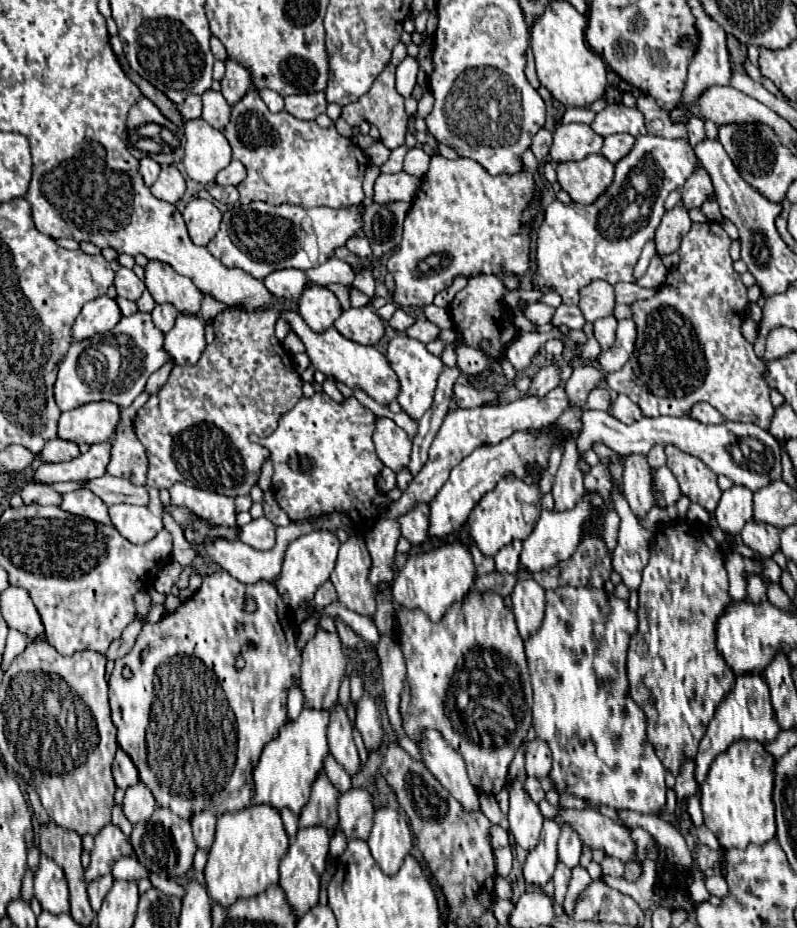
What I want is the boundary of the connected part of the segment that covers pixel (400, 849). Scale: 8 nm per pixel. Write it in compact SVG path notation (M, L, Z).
M389 806L373 816L373 828L367 838L371 856L385 874L395 874L413 846L413 834L405 816Z

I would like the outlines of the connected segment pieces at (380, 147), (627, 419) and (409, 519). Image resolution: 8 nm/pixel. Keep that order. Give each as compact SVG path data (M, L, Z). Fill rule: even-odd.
M375 142L373 146L369 146L369 148L365 150L365 154L367 154L367 158L369 158L371 164L377 164L377 166L379 166L379 164L387 162L391 150L389 150L383 142Z
M619 394L619 398L611 406L611 416L623 424L633 424L633 422L637 422L637 418L641 418L641 410L625 394Z
M417 502L409 512L397 518L401 536L407 538L413 546L425 542L425 530L429 526L429 506L425 502Z

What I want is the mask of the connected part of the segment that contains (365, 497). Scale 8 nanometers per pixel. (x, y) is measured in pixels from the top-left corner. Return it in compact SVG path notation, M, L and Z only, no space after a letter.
M315 392L315 396L311 398L301 398L289 412L279 418L277 430L265 438L263 446L271 452L271 462L275 468L275 500L293 522L329 512L345 512L351 516L355 532L367 532L373 526L371 520L377 520L379 508L381 504L385 504L385 494L377 492L375 488L375 480L383 468L373 446L375 422L375 412L365 408L357 398L349 396L343 402L335 402L325 392Z

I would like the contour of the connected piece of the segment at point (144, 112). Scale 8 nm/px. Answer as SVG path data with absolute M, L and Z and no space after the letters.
M139 98L135 106L131 106L129 110L129 116L127 116L127 130L133 130L133 128L139 128L143 124L149 124L149 122L155 122L159 126L165 126L169 128L171 132L175 132L175 124L169 122L153 102L149 102L147 98Z

